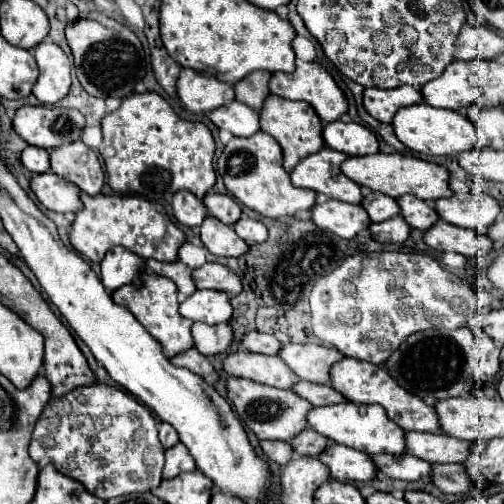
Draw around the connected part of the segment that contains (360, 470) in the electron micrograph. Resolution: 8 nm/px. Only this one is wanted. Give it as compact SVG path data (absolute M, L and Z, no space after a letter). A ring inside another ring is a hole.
M330 444L318 454L320 462L328 466L334 480L340 482L368 482L376 478L376 468L366 452L356 452L342 444Z

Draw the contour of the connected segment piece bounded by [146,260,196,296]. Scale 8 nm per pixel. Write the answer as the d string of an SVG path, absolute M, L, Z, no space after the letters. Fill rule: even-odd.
M148 260L146 264L148 264L148 268L154 270L156 274L170 278L170 280L178 286L178 292L180 292L182 296L194 294L196 286L194 286L194 282L192 282L192 268L188 268L188 266L182 264L180 260L174 260L174 262L156 262L156 260Z

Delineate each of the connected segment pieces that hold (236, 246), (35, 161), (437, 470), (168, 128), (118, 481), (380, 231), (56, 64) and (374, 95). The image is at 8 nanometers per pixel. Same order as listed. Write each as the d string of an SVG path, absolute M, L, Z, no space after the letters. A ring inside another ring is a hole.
M208 216L200 226L200 238L202 244L210 250L214 256L242 256L248 250L248 244L234 232L232 226L222 224L214 216Z
M26 146L20 154L20 162L32 172L32 174L42 174L50 170L50 156L48 150L36 148L36 146Z
M432 464L430 480L444 494L466 494L470 490L470 480L468 480L468 472L464 472L464 464Z
M156 92L130 94L128 98L124 98L118 110L102 118L102 134L104 134L104 142L100 146L100 156L106 164L108 184L118 194L138 194L154 202L166 202L178 190L188 190L194 196L204 198L204 194L216 182L216 174L212 166L216 144L212 132L202 122L182 120L170 108L170 104Z
M90 384L76 388L62 398L52 398L44 412L40 414L36 428L32 432L30 456L42 466L46 462L54 464L58 472L80 480L90 494L110 500L130 492L150 492L162 482L164 466L164 448L158 440L158 428L152 412L128 392L108 386L108 384Z
M394 216L390 220L378 222L378 224L370 224L370 234L376 242L388 242L388 244L402 244L408 234L410 234L410 226L404 224L404 220L400 216Z
M42 42L34 48L38 62L38 82L32 88L32 94L42 104L56 104L70 90L70 60L60 46L52 42Z
M400 86L392 90L382 90L382 88L366 88L364 90L364 108L366 112L380 120L380 122L392 122L392 116L396 114L398 108L402 106L412 106L420 104L424 98L420 96L420 90L412 86Z

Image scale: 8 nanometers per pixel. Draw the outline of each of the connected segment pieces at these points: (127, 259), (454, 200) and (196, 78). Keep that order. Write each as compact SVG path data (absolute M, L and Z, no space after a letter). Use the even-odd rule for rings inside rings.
M122 246L110 248L100 262L100 278L106 290L116 290L124 284L136 284L140 282L140 270L142 270L140 256L124 250Z
M452 194L450 198L436 200L434 208L438 216L448 224L472 229L478 234L486 234L488 226L496 220L500 212L498 202L488 194Z
M184 68L176 80L176 92L184 108L192 114L210 112L222 102L234 100L234 90L226 82L218 82L214 76L200 74L196 70Z

